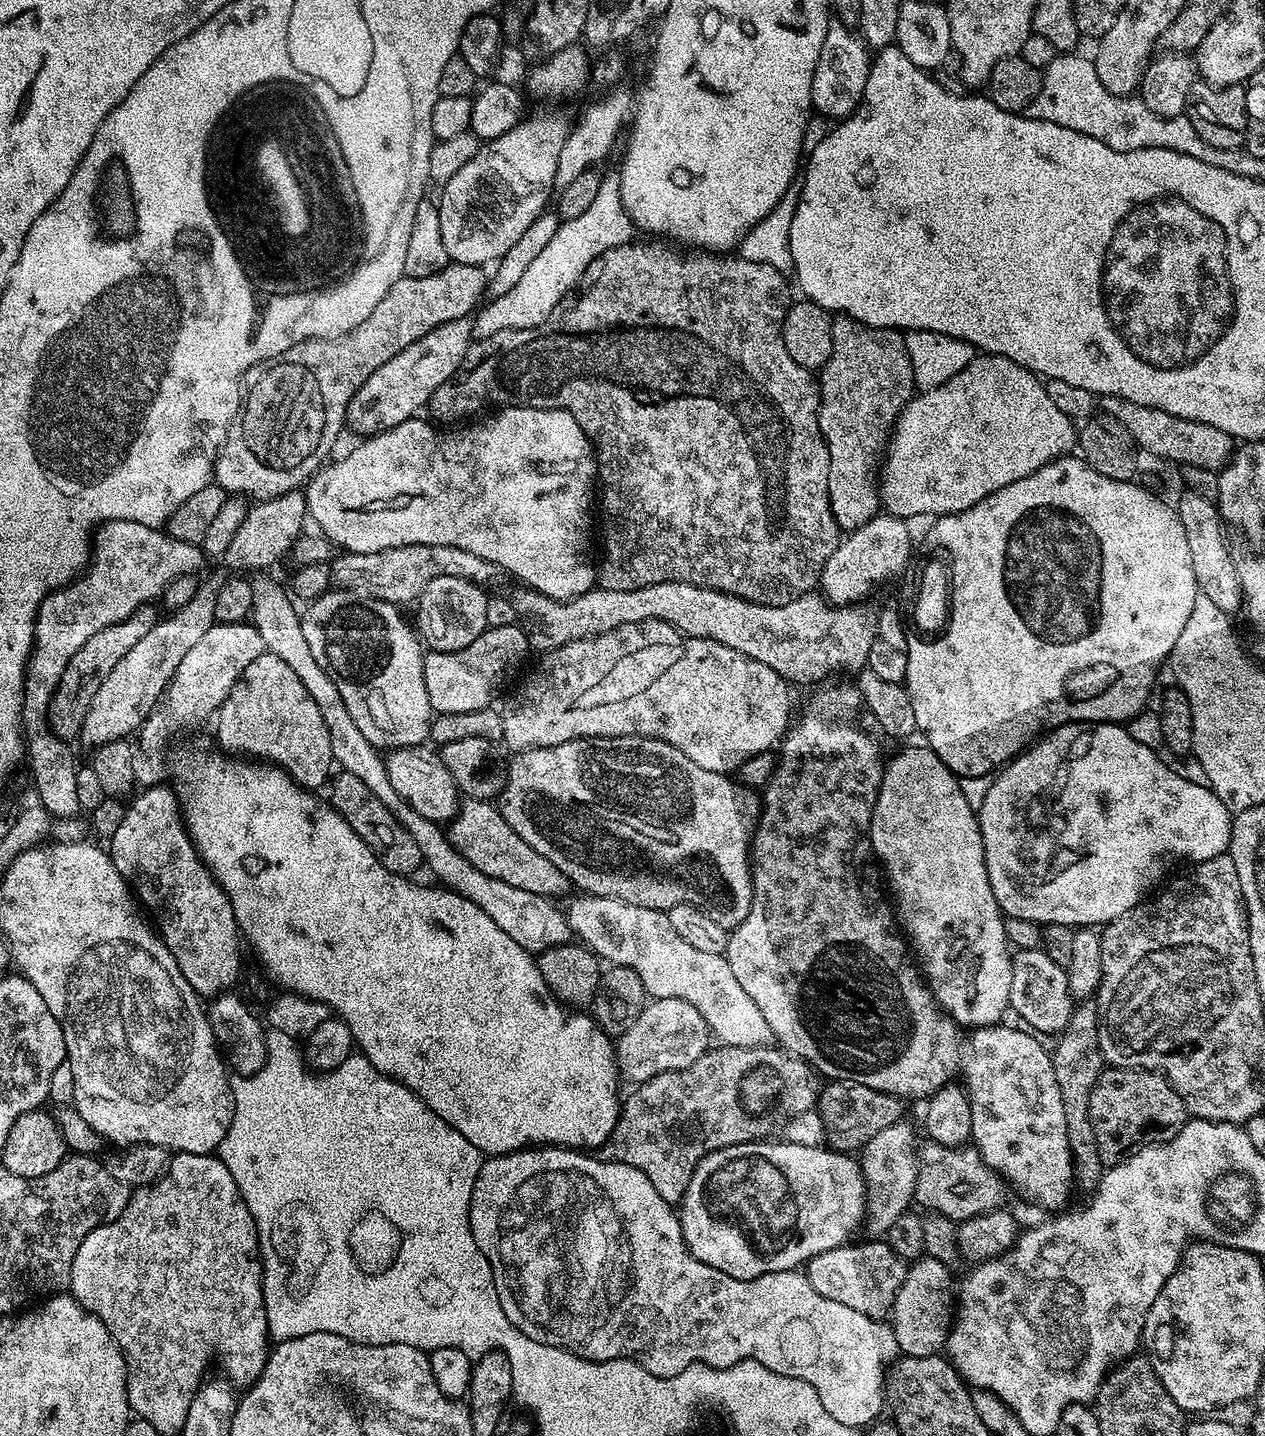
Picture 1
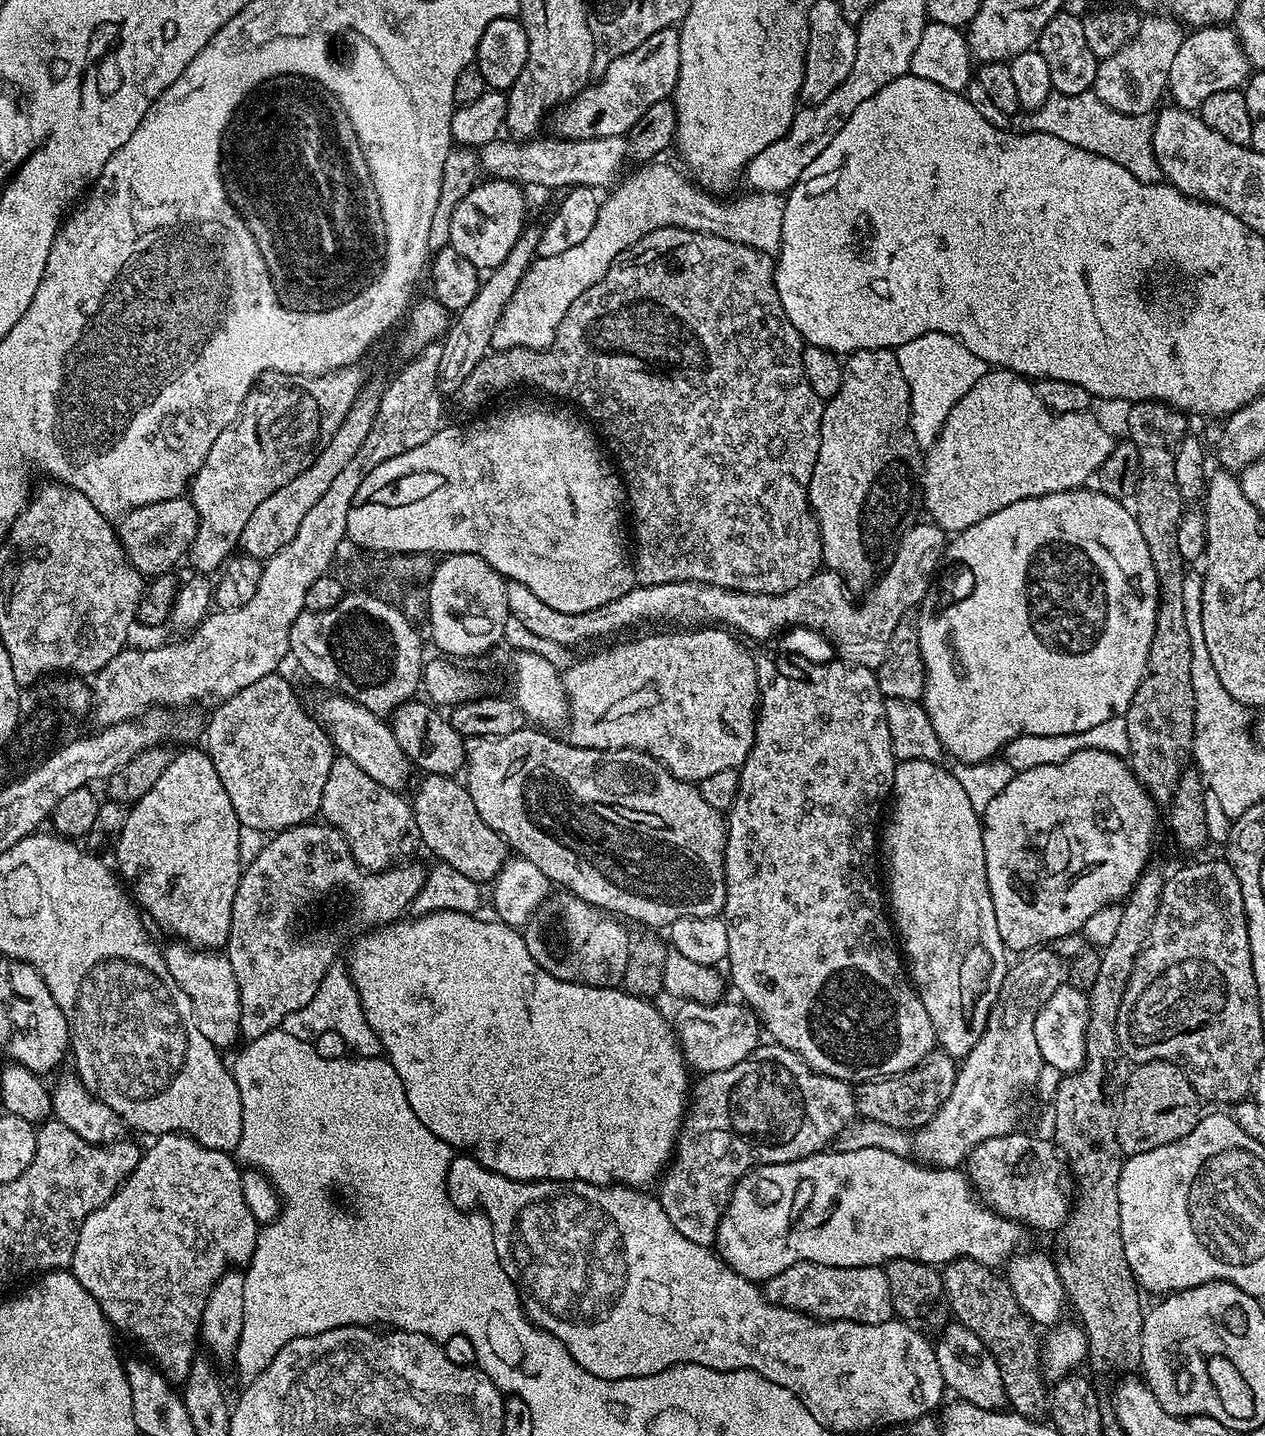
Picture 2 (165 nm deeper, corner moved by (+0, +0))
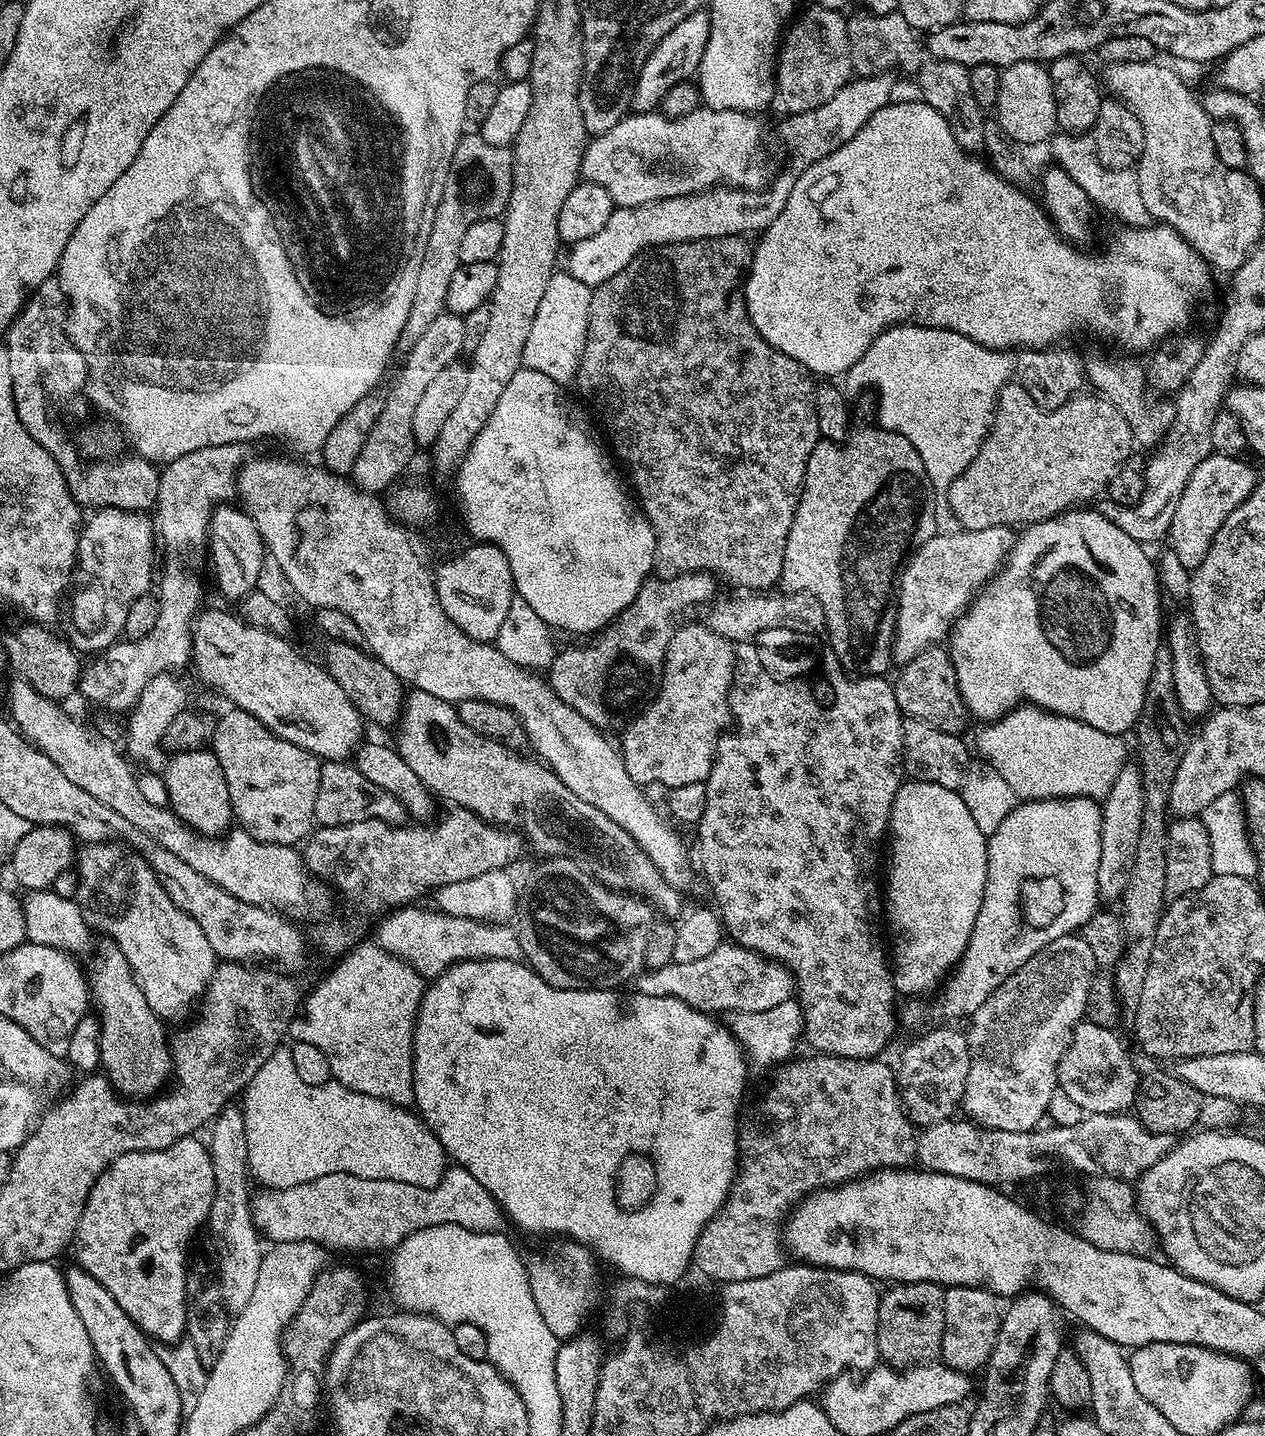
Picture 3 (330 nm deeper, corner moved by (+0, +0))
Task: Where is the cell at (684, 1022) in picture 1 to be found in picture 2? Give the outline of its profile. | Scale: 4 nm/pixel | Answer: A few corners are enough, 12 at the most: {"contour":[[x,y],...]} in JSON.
{"contour":[[681,1003],[674,1031],[689,1069],[738,1066],[762,1043],[755,1012]]}

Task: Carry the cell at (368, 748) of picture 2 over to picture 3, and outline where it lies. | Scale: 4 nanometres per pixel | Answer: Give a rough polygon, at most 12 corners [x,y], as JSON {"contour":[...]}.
{"contour":[[197,615],[214,691],[321,761],[361,714],[332,675],[239,615]]}

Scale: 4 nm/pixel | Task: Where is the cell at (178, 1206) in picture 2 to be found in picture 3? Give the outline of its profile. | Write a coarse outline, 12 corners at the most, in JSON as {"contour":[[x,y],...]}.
{"contour":[[195,1135],[89,1188],[75,1263],[149,1338],[184,1336],[216,1193]]}

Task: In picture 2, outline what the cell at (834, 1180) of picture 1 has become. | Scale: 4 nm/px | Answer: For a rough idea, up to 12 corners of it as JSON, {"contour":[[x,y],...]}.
{"contour":[[825,1150],[735,1181],[715,1251],[999,1266],[1017,1221],[963,1171]]}

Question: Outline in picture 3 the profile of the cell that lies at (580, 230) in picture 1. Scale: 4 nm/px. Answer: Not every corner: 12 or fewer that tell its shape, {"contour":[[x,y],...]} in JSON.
{"contour":[[552,275],[523,367],[575,381],[593,289]]}

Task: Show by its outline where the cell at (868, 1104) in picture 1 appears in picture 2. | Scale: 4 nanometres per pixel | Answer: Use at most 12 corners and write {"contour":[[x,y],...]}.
{"contour":[[943,1050],[855,1089],[865,1120],[925,1128],[956,1085]]}

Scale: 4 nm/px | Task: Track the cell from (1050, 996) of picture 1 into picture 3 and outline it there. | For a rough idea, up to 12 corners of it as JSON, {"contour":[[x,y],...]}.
{"contour":[[1091,1022],[1056,1065],[1081,1113],[1127,1113],[1136,1073],[1117,1033]]}

